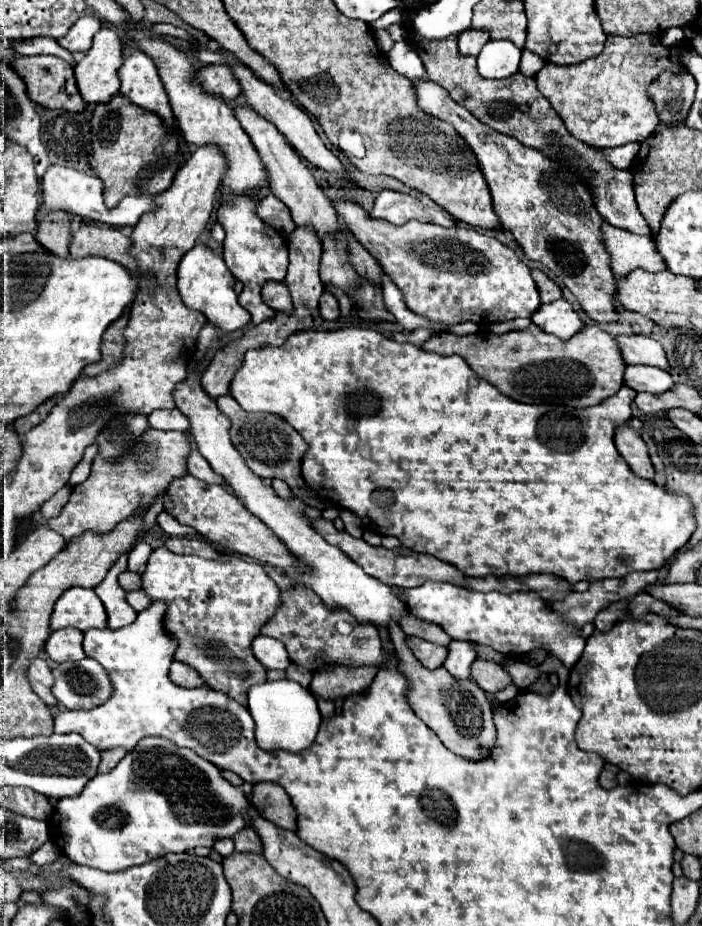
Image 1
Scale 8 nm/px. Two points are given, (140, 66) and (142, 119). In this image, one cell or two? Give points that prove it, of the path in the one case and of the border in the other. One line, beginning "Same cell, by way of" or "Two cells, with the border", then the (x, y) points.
Two cells, with the border (119, 93), (128, 98), (133, 104), (158, 114), (168, 128), (168, 131), (177, 131)

